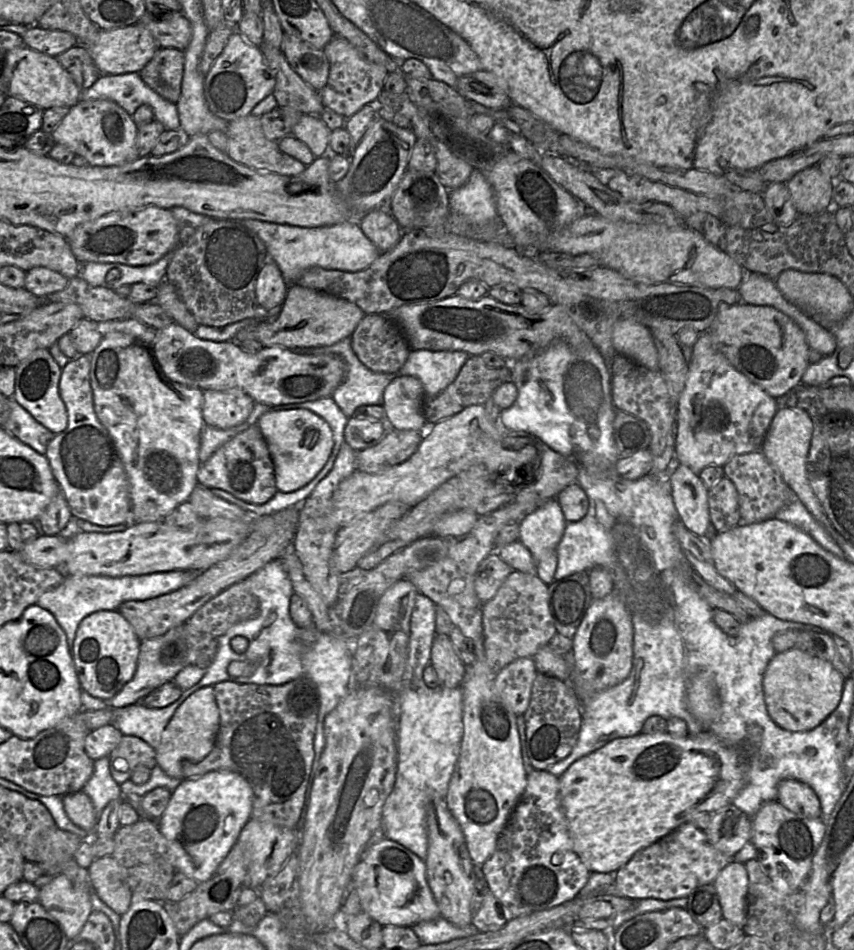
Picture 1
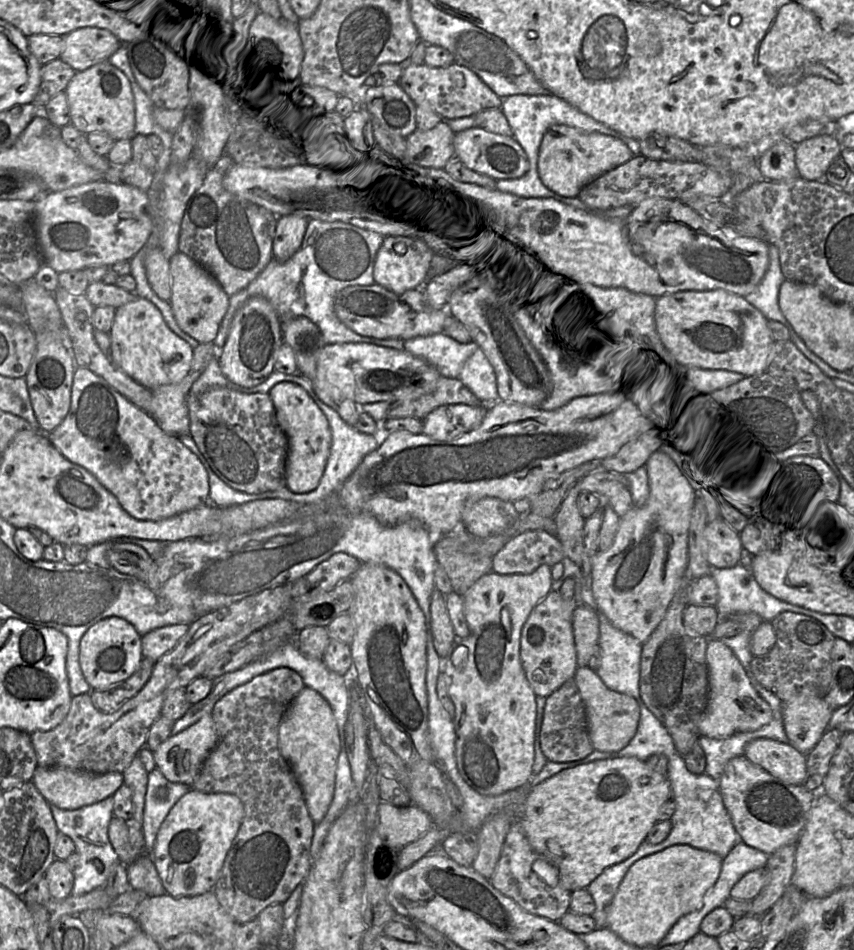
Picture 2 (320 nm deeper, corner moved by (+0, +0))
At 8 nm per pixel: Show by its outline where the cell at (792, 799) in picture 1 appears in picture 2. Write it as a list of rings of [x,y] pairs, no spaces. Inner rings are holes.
[[[768,738],[747,743],[744,756],[780,781],[790,785],[803,785],[807,776],[806,754],[793,745]]]

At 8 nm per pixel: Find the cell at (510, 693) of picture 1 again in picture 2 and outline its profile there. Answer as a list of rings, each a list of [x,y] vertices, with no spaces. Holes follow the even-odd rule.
[[[552,590],[530,613],[520,641],[520,658],[526,678],[536,696],[548,697],[566,681],[575,677],[577,653],[573,631],[573,614],[578,607],[575,599],[566,600]]]

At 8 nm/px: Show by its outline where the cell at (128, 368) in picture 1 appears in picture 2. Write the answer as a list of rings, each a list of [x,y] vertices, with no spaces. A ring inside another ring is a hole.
[[[137,296],[116,308],[109,335],[109,356],[113,363],[150,390],[161,385],[178,383],[190,371],[194,348],[167,326],[159,309],[145,298]]]

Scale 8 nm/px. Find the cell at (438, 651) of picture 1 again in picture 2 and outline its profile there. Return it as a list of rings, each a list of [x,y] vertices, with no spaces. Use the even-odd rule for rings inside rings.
[[[435,589],[430,601],[433,644],[438,655],[446,658],[456,641],[456,635],[446,607],[446,595]]]

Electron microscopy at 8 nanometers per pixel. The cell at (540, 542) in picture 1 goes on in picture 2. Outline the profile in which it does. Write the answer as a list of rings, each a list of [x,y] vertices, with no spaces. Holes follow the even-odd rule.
[[[541,565],[531,574],[502,575],[489,572],[478,579],[462,596],[464,603],[464,617],[469,627],[469,635],[459,639],[452,646],[448,656],[442,659],[442,669],[449,676],[449,695],[455,705],[455,731],[456,731],[456,760],[459,772],[464,780],[477,792],[488,796],[497,796],[507,791],[514,790],[524,785],[529,785],[533,777],[532,767],[534,763],[534,737],[536,727],[536,694],[530,686],[522,667],[520,658],[520,641],[522,628],[534,607],[552,591],[552,569],[549,565]]]

